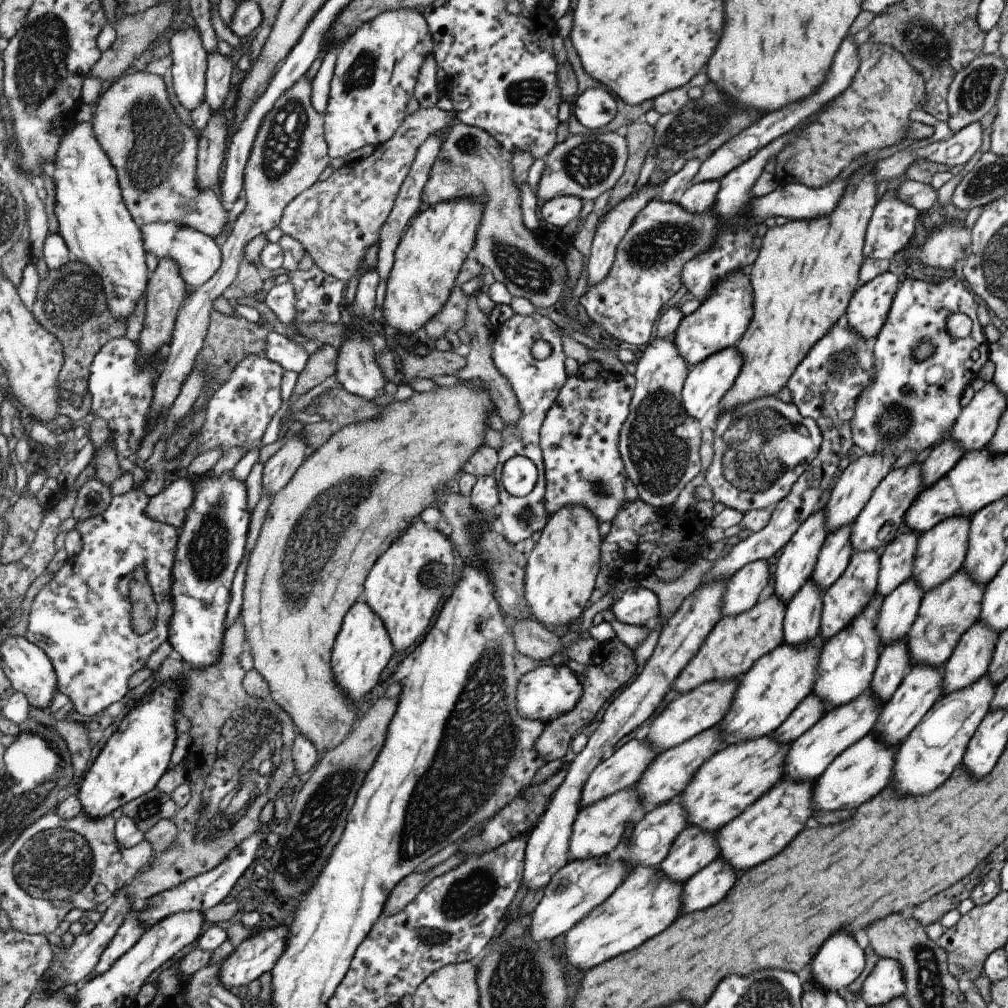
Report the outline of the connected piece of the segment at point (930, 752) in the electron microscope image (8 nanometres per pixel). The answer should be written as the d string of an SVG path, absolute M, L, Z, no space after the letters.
M987 675L981 676L968 687L954 690L953 692L941 695L936 703L923 715L920 722L913 727L913 730L895 748L894 767L892 774L892 786L901 794L925 794L937 788L942 782L949 778L949 774L962 762L968 742L976 731L981 719L990 710L989 703L993 698L996 686L990 681Z

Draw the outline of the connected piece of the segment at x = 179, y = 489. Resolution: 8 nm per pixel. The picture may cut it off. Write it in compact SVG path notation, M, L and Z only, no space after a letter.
M185 476L173 481L157 496L150 498L146 515L154 521L173 525L180 530L188 510L196 501L197 476Z

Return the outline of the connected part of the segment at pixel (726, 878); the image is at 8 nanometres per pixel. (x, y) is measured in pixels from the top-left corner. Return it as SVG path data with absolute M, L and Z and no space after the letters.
M721 857L706 864L684 882L681 914L703 910L719 902L731 890L738 876Z

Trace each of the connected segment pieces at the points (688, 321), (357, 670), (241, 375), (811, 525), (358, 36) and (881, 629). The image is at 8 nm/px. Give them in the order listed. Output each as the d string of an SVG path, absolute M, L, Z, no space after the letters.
M733 271L724 274L698 308L681 319L673 334L673 340L678 355L683 357L688 366L696 365L722 348L736 344L747 330L752 317L752 294L747 272Z
M361 598L345 617L344 626L337 637L332 654L336 681L344 688L346 697L352 703L359 702L367 692L371 692L377 686L381 678L381 670L391 660L391 656L393 656L393 647L381 617L367 601Z
M249 355L241 361L240 366L233 371L232 378L206 404L205 427L188 446L185 454L190 452L201 454L211 448L222 446L224 455L230 448L236 446L248 448L247 451L259 446L269 422L283 404L281 398L283 372L284 366L271 361L267 356Z
M822 508L806 516L805 520L801 521L799 528L793 533L793 536L787 541L787 544L782 546L781 555L775 562L775 573L771 577L773 580L773 594L785 604L810 578L825 537L825 513Z
M413 9L383 11L375 19L362 24L341 46L332 78L329 106L325 117L325 136L331 158L347 156L365 146L380 147L392 138L396 128L403 122L405 102L413 94L413 84L419 78L420 66L424 58L432 52L432 35L421 12Z
M911 578L884 596L877 618L874 619L881 648L906 636L915 620L922 596L920 586Z

